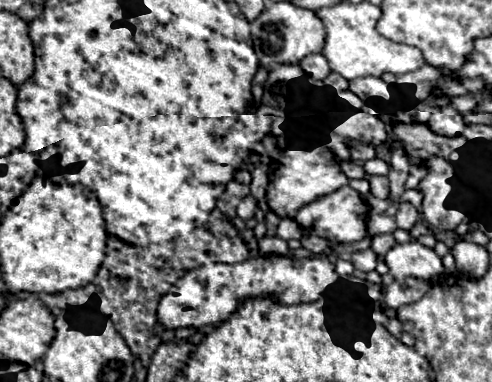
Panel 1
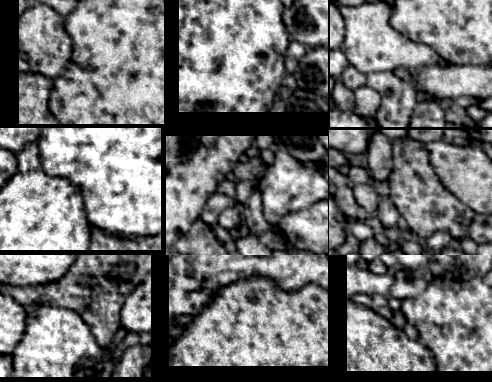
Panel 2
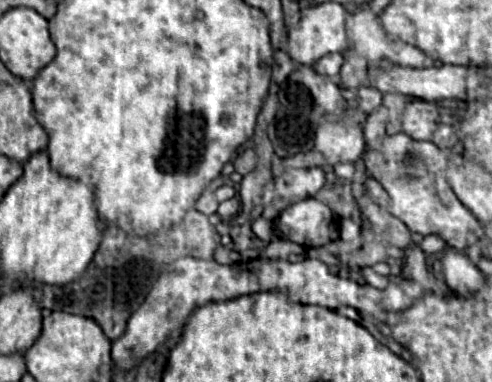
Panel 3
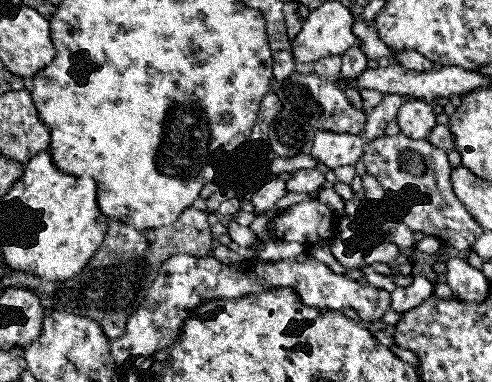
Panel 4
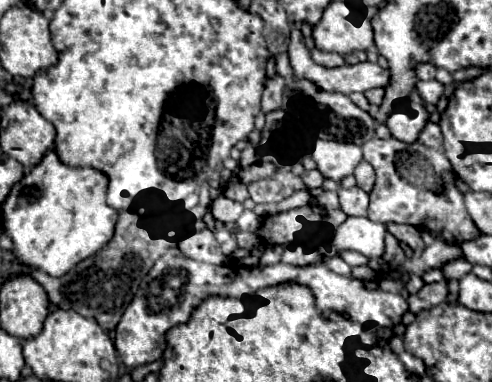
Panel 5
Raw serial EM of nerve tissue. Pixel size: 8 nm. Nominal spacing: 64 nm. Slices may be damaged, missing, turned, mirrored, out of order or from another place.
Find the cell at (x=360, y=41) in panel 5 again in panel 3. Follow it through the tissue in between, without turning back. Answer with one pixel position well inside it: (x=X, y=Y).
(x=323, y=29)

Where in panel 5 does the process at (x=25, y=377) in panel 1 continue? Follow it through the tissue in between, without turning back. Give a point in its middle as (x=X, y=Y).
(x=2, y=356)

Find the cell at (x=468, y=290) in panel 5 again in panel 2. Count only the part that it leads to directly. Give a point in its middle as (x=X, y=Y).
(x=475, y=256)

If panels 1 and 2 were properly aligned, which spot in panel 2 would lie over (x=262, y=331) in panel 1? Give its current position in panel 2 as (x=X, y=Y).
(x=249, y=318)

